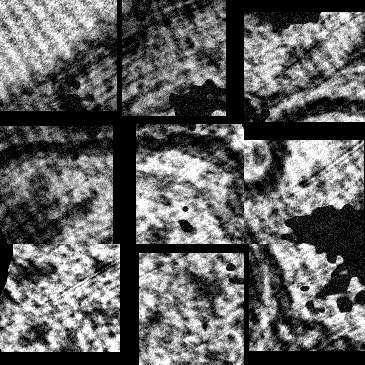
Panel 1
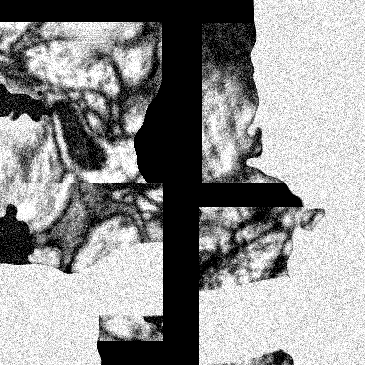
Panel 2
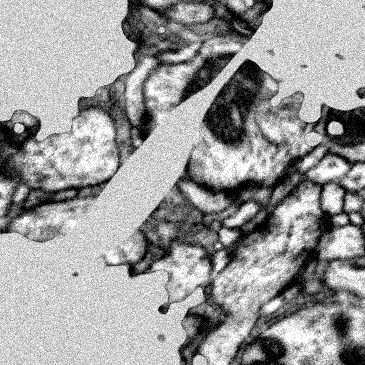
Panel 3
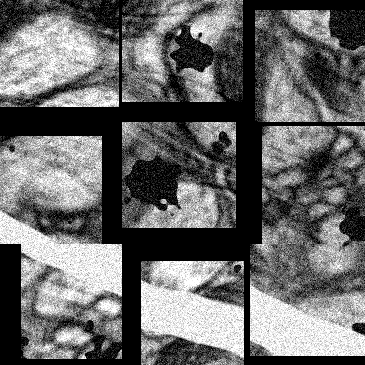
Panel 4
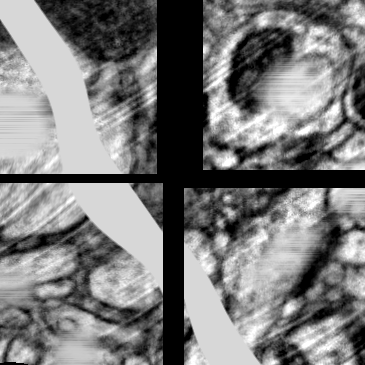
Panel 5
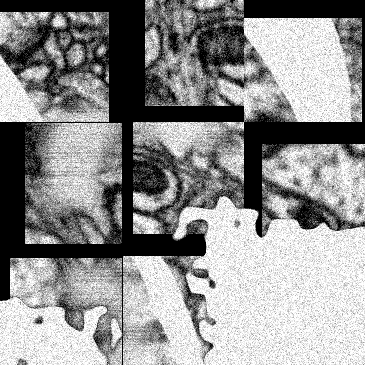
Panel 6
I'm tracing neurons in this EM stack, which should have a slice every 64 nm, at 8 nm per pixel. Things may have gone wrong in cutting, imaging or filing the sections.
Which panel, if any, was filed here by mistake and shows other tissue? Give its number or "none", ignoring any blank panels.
1

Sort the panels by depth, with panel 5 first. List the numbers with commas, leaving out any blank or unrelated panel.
5, 3, 2, 4, 6

